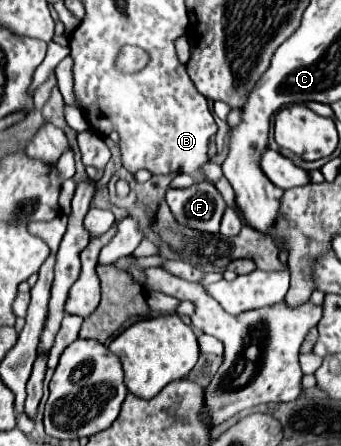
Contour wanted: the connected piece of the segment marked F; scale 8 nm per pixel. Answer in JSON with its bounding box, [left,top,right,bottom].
[165,183,227,233]

